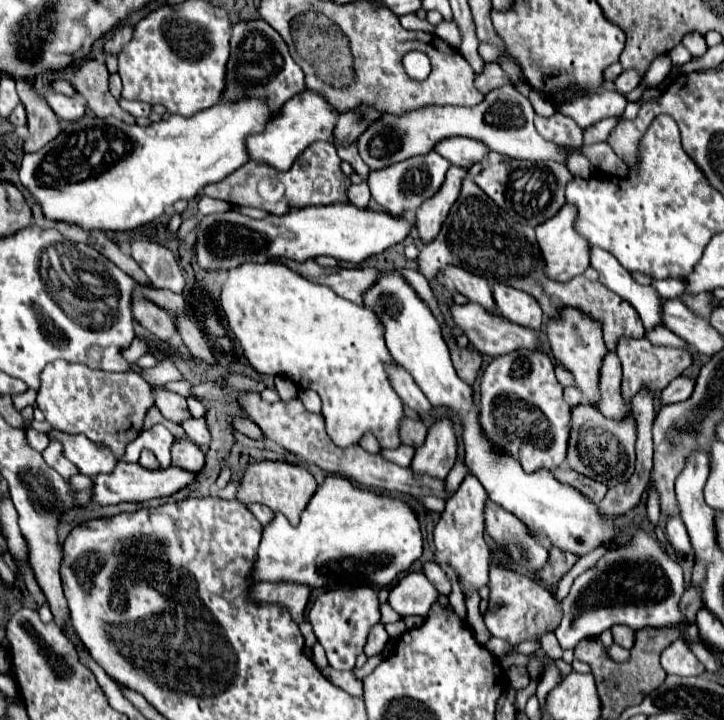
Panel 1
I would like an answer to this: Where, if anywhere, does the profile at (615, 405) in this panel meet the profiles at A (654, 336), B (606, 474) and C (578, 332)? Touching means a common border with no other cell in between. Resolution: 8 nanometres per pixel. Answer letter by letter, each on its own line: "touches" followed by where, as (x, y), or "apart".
A: apart
B: touches (609, 418)
C: touches (599, 379)

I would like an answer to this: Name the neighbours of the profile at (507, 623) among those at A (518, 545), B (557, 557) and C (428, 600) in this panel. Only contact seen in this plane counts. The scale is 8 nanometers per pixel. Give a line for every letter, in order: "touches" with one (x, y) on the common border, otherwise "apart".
A: touches (521, 573)
B: touches (543, 585)
C: apart

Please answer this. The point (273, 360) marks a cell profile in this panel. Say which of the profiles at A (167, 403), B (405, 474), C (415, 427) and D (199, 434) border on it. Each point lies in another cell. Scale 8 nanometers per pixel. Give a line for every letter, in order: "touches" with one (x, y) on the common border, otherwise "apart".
A: apart
B: touches (331, 437)
C: touches (398, 430)
D: apart

